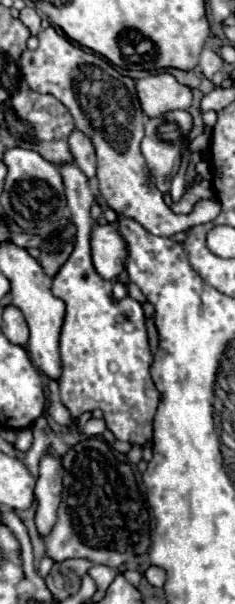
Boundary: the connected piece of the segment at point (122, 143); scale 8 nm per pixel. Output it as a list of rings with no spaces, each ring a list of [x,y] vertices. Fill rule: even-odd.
[[[49,26],[39,32],[39,48],[23,52],[21,70],[35,92],[51,94],[67,106],[75,120],[75,128],[91,138],[97,150],[99,192],[117,214],[137,220],[155,236],[173,236],[219,214],[219,202],[201,202],[189,216],[173,214],[157,186],[149,184],[149,168],[139,150],[145,114],[137,98],[135,80],[123,76],[107,58],[73,44]]]

